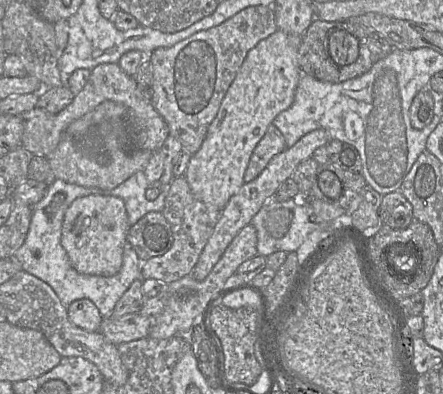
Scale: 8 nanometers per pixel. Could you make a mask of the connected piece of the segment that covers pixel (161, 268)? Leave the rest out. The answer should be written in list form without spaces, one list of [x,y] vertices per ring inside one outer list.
[[[174,177],[167,188],[167,197],[162,211],[173,234],[170,249],[162,256],[153,257],[142,263],[142,279],[157,279],[163,284],[175,282],[189,275],[210,238],[222,209],[207,205],[197,199],[190,190],[186,178]]]

